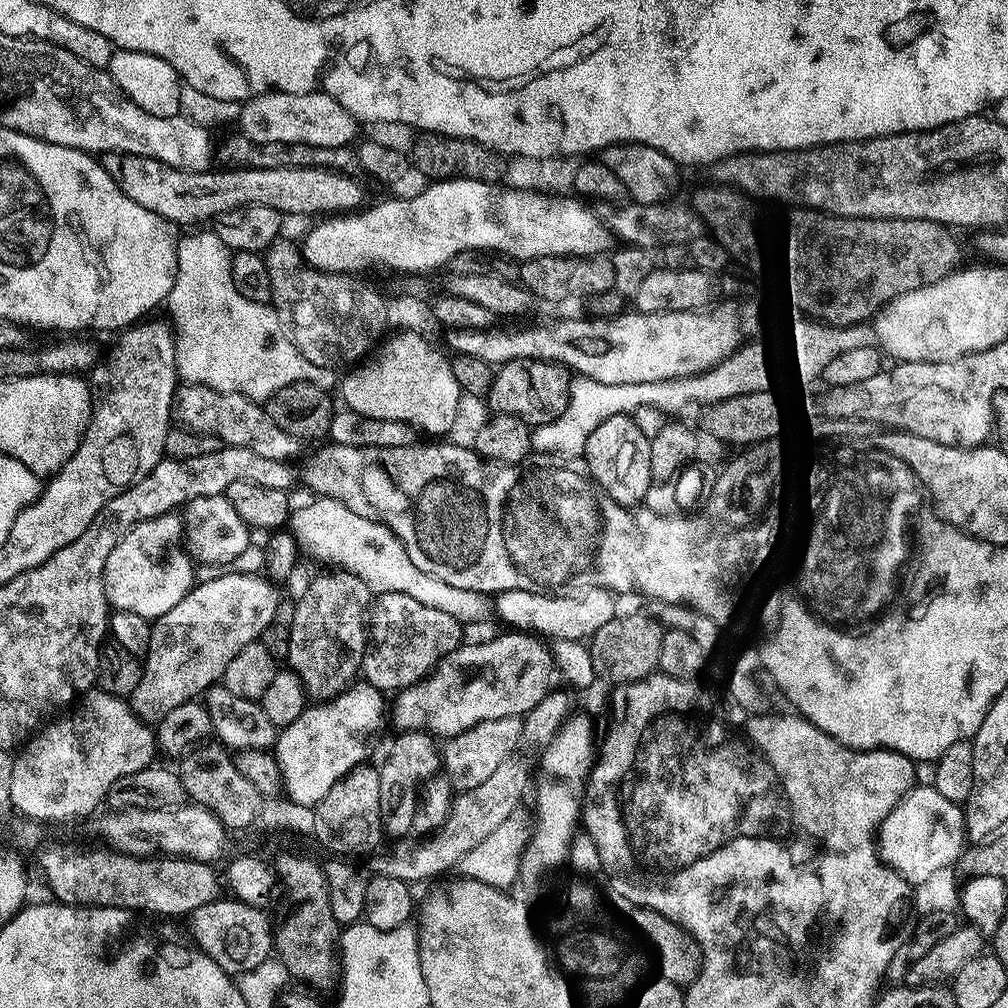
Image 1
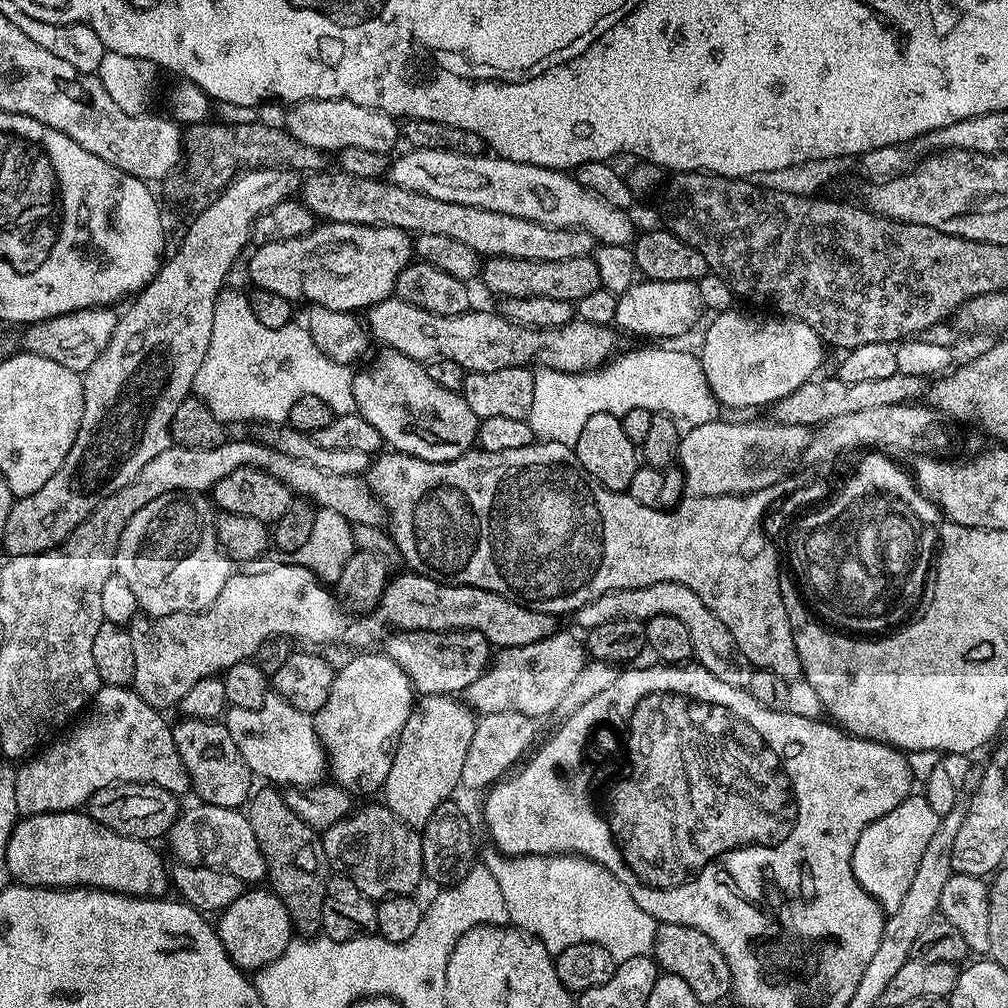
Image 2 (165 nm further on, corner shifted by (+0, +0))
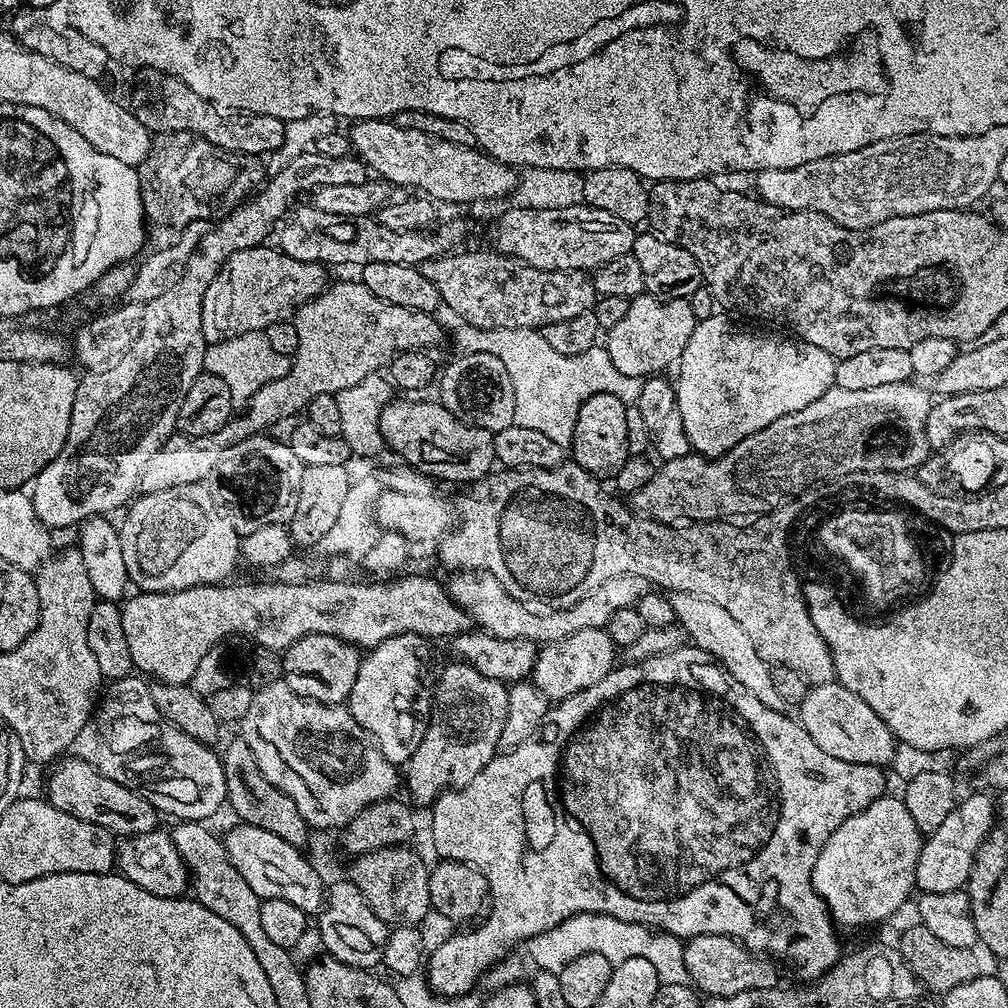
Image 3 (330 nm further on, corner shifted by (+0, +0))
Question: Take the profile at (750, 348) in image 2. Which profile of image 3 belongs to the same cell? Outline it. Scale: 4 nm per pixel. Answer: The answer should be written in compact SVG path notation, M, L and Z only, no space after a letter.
M715 314L694 326L694 334L690 334L690 342L686 342L686 350L682 350L678 361L680 377L674 380L678 420L691 444L691 451L709 458L724 456L738 446L742 438L750 438L750 434L766 430L770 422L778 422L778 418L810 406L810 402L822 398L822 394L836 383L837 359L826 354L826 350L818 350L818 346L810 346L804 340L783 340L780 336L747 332L731 324L727 315L721 315L724 314Z

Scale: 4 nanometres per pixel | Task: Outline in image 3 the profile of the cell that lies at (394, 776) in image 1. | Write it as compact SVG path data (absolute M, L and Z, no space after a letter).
M463 662L456 663L448 664L445 668L443 665L439 673L436 690L432 693L432 715L428 718L426 734L422 734L422 742L418 742L406 765L408 792L417 805L431 805L440 793L453 788L464 788L474 782L474 778L478 778L478 774L492 761L500 748L502 726L506 726L509 685L503 680L486 678L486 674L474 670L474 666Z

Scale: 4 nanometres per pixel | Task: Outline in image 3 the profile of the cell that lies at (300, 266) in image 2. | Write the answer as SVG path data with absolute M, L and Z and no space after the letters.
M261 246L238 250L220 268L220 273L210 282L210 290L206 290L206 298L202 298L202 330L208 344L216 344L219 340L229 340L247 332L263 333L274 322L292 320L297 308L313 300L319 292L324 291L330 283L325 265L314 262L302 262L298 258L290 258L281 252L279 247Z

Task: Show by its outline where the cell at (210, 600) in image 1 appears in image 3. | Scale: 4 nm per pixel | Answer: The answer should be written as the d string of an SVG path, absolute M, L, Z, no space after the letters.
M401 575L399 578L401 580L396 580L393 584L382 584L386 582L376 582L380 584L346 584L342 580L320 580L317 584L312 584L313 582L305 582L303 584L282 584L279 582L271 582L272 584L232 584L233 582L225 582L223 584L203 584L202 586L194 586L193 588L187 588L186 590L178 590L177 592L142 592L137 591L135 593L136 596L129 595L127 599L123 601L120 613L122 614L122 630L126 634L126 642L130 646L130 658L132 659L133 669L137 673L143 674L145 677L153 676L151 679L153 681L159 682L161 684L188 684L191 681L192 675L194 674L194 670L198 670L198 662L202 662L203 656L206 654L206 650L210 650L211 648L217 647L221 642L220 640L224 640L227 636L245 636L248 640L253 640L251 643L253 645L259 646L261 648L274 648L277 650L283 650L285 648L290 647L294 642L298 642L298 638L302 638L303 636L309 636L310 634L330 634L334 638L338 638L339 640L345 640L348 644L354 644L357 648L361 650L367 650L369 648L376 648L382 642L386 642L386 638L394 638L398 634L406 634L407 632L413 632L414 634L418 634L419 636L427 636L429 638L435 638L435 636L452 636L451 638L459 637L461 634L469 631L470 621L466 613L461 610L461 608L453 602L451 596L448 594L447 587L443 583L440 584L436 580L431 580L428 576L404 576Z

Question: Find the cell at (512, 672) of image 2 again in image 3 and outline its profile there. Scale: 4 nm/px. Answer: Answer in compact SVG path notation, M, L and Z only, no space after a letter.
M607 628L577 630L570 638L550 642L537 651L530 680L549 702L559 702L594 686L594 682L602 682L617 663L616 656L618 660L617 646Z

